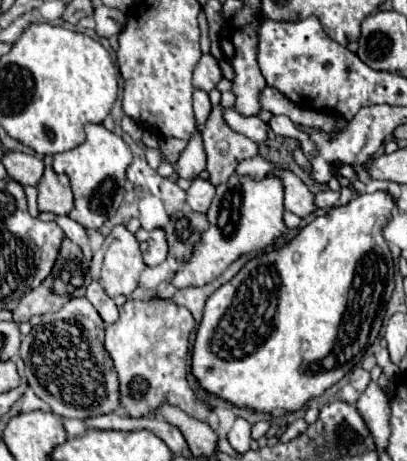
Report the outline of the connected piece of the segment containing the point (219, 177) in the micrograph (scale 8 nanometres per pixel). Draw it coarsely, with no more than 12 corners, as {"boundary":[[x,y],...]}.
{"boundary":[[212,107],[202,139],[214,187],[228,181],[240,159],[258,153],[252,139],[228,127]]}

